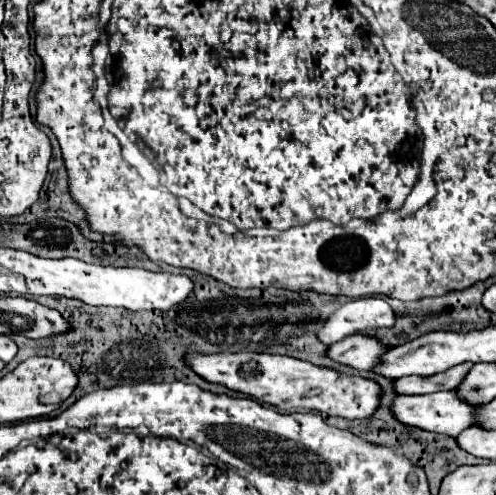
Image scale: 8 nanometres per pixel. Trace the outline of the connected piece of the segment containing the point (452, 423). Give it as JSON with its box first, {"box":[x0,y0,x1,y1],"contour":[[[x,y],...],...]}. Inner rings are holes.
{"box":[391,391,477,437],"contour":[[[439,391],[439,393],[431,393],[431,395],[401,395],[401,397],[395,397],[391,403],[393,417],[397,421],[401,421],[403,425],[417,427],[417,429],[431,431],[431,433],[449,435],[449,437],[457,437],[465,427],[471,425],[471,421],[473,421],[471,415],[475,409],[477,407],[461,401],[455,391]]]}

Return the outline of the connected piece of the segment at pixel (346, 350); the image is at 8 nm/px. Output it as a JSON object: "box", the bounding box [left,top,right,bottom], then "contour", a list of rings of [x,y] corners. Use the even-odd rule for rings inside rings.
{"box":[325,335,389,371],"contour":[[[349,335],[341,339],[341,343],[333,343],[327,347],[325,355],[341,365],[347,365],[351,369],[369,371],[379,363],[379,357],[389,347],[379,343],[375,337],[365,335]]]}

